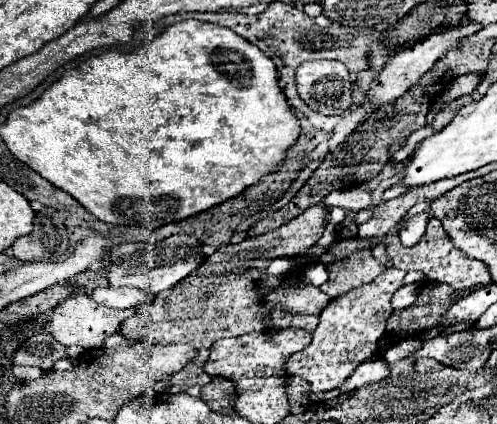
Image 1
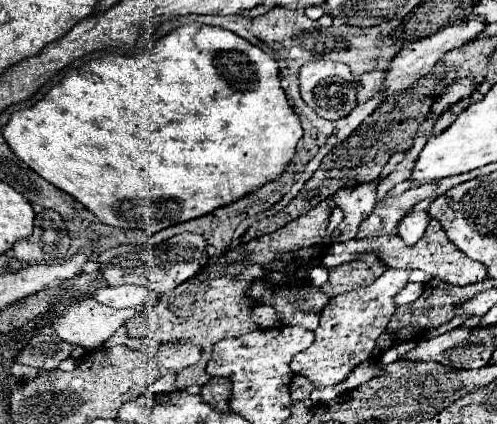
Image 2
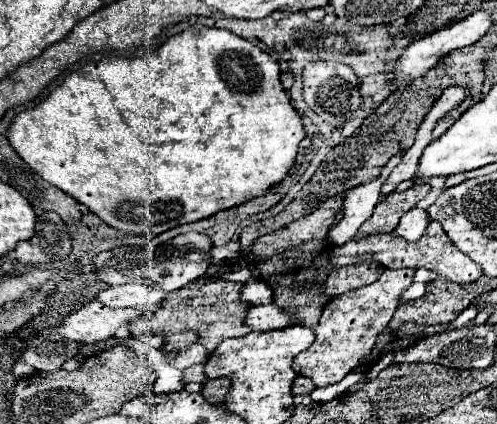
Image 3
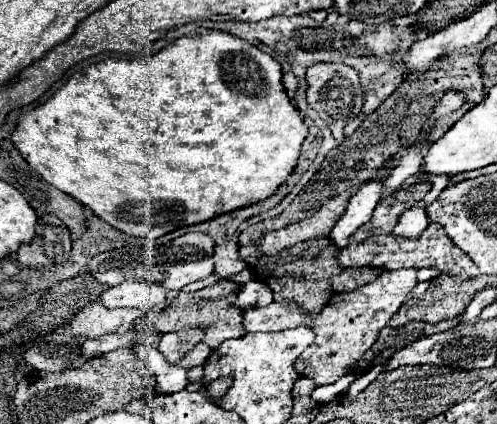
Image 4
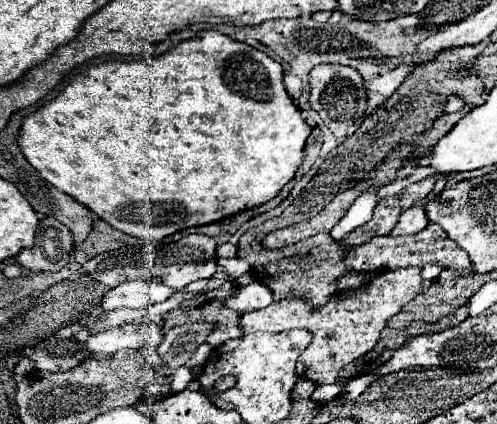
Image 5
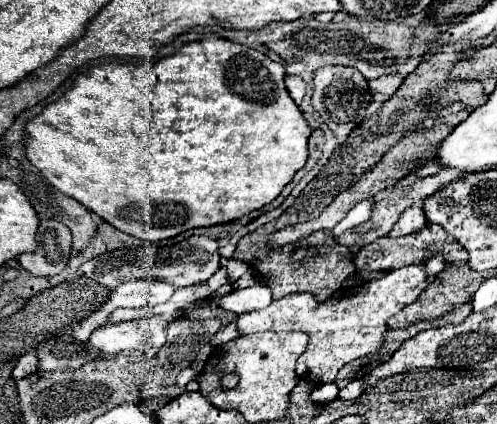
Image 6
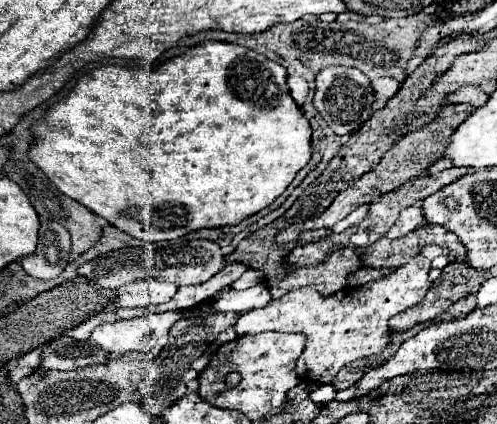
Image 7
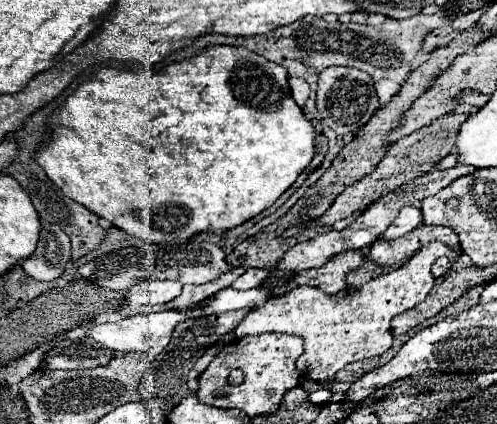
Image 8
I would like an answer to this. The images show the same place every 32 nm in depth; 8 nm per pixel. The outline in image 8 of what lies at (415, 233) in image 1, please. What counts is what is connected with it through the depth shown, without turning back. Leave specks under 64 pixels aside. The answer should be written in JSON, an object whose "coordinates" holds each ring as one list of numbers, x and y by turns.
{"coordinates":[[406,206,406,208,400,210,398,218,396,218,396,220,392,222,392,226,382,234,382,238,386,238,386,240,400,238,400,236,412,232,414,228,418,228,418,226,422,226,422,224,424,224,424,222,422,222,422,212,420,212,420,208,416,208,416,206]]}

